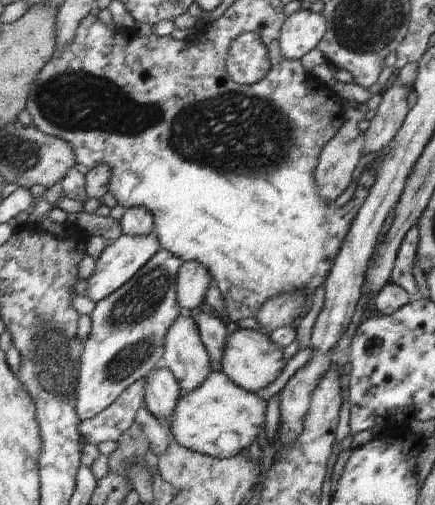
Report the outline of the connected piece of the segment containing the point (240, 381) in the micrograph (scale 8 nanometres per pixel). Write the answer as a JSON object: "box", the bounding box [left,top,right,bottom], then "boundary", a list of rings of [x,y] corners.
{"box":[222,328,286,393],"boundary":[[[240,328],[232,334],[229,333],[223,352],[222,372],[229,377],[231,382],[252,393],[257,393],[261,388],[273,384],[286,365],[283,351],[267,334],[253,329]]]}

